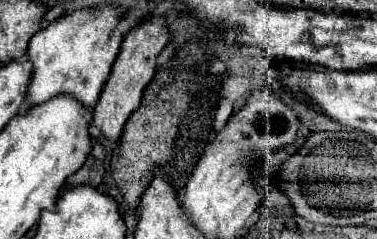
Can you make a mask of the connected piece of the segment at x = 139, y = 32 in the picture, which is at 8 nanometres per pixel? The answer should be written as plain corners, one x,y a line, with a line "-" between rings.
153,16
147,22
135,26
123,40
119,56
111,68
109,80
103,86
101,98
97,106
93,108
93,126
101,128
101,132
111,140
117,142
117,138
123,132
123,126
133,110
141,104
141,94
145,86
153,80
155,70
157,70
157,56
163,52
163,48
169,42
169,28
167,20
163,16

